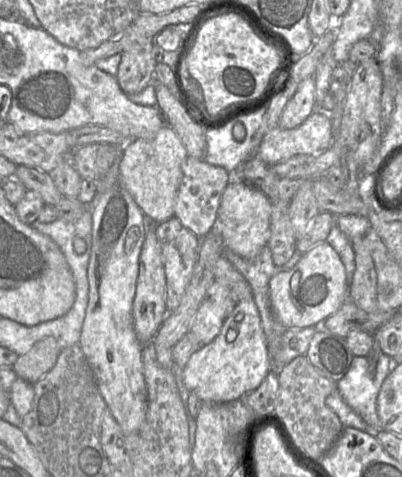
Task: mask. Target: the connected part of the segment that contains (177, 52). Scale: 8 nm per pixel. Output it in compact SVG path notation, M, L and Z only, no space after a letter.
M195 23L169 25L162 28L154 37L153 45L157 64L167 64L181 72L182 64L188 55L190 39L195 31Z

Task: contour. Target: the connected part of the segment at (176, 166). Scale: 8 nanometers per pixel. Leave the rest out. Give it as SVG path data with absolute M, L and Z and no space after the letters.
M169 126L163 127L150 139L128 139L117 161L119 182L131 193L141 211L148 218L158 223L168 221L174 217L176 196L182 180L182 165L188 157L185 146Z

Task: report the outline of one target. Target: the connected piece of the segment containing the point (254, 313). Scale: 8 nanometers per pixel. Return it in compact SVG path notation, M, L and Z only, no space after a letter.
M248 290L226 318L219 335L192 354L180 370L183 387L202 403L230 402L259 387L271 371L268 340L260 312Z

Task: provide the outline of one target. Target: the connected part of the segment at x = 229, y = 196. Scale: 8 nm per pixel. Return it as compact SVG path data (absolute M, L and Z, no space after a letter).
M233 179L222 193L217 219L210 234L221 235L223 246L245 260L252 260L267 245L273 204L257 188Z

